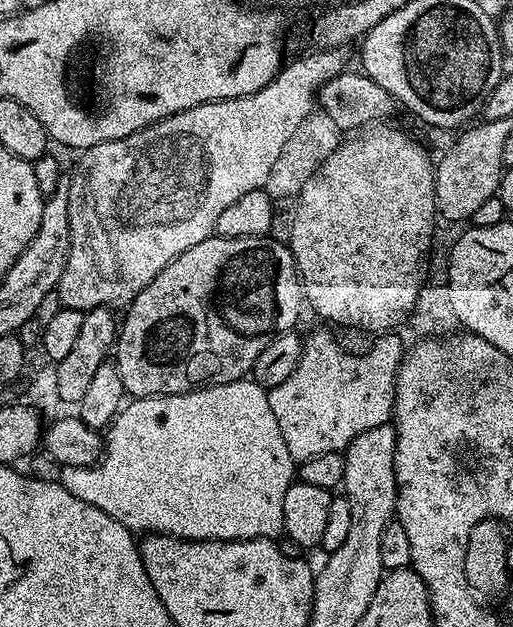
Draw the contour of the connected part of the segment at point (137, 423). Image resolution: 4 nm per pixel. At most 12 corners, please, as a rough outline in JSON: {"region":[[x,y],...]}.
{"region":[[245,378],[116,413],[59,469],[133,534],[266,540],[298,468]]}

